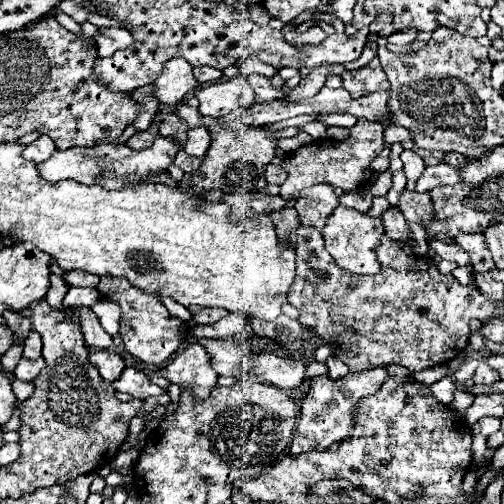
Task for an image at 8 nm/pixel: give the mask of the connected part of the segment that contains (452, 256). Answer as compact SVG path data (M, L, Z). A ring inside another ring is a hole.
M429 238L429 246L431 246L441 258L445 258L445 260L455 260L459 266L467 266L467 264L469 264L465 252L463 252L453 240L447 244L447 242L441 242L441 240L437 240L437 238Z

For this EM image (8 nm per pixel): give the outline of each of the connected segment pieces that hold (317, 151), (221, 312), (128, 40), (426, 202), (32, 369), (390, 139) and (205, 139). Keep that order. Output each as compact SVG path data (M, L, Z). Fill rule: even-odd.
M357 120L357 124L351 128L351 134L343 142L331 142L321 140L303 146L297 150L289 160L283 162L283 168L287 170L287 180L281 184L281 198L283 200L297 200L303 188L315 186L319 182L341 186L345 192L357 190L361 186L363 168L369 166L379 152L383 150L383 124L381 122L369 122L369 120Z
M207 307L203 308L201 312L193 314L193 324L213 324L224 316L228 315L228 311L219 307Z
M101 26L99 32L95 34L95 46L101 58L113 56L113 52L123 50L131 44L133 44L133 36L125 28L103 28Z
M403 190L399 198L399 210L408 222L419 222L425 226L427 218L431 216L431 200L427 194L419 194L413 190ZM416 212L423 214L423 221L419 219Z
M21 358L17 368L13 370L15 378L19 380L27 380L27 382L33 382L37 378L37 374L45 368L45 360L39 358L39 360L27 360L27 358Z
M387 126L385 128L385 144L403 142L405 138L411 138L411 132L407 132L407 128L401 128L401 126Z
M199 126L199 128L191 128L189 132L187 132L187 144L185 144L185 152L187 154L191 154L191 156L203 156L205 152L207 152L207 148L209 148L209 144L211 144L211 136L209 136L209 130L207 128L203 128L203 126Z

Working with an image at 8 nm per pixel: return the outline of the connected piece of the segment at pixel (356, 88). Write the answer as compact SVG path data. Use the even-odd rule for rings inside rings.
M373 58L367 66L359 68L359 70L345 70L341 74L343 78L343 88L353 96L365 96L371 92L381 92L381 90L389 90L389 80L379 64L379 58Z

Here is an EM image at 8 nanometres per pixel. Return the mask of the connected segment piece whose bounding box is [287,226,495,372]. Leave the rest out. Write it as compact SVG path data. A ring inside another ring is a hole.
M299 226L296 230L296 254L297 254L297 278L289 290L289 304L299 310L299 322L311 330L317 338L335 344L333 356L339 358L343 364L349 366L349 370L355 370L355 328L361 336L361 348L365 350L365 360L361 360L361 368L369 370L375 366L387 366L387 364L399 364L409 368L411 372L433 368L439 364L445 364L459 356L467 344L469 344L469 322L473 318L489 320L493 318L495 306L491 300L487 300L475 286L461 286L453 274L441 274L431 258L407 254L403 252L401 244L397 240L391 240L383 234L383 240L377 248L377 260L381 264L381 270L373 276L357 276L351 272L343 272L335 260L331 260L331 254L325 250L323 238L317 228ZM317 272L325 272L327 276L321 280Z

